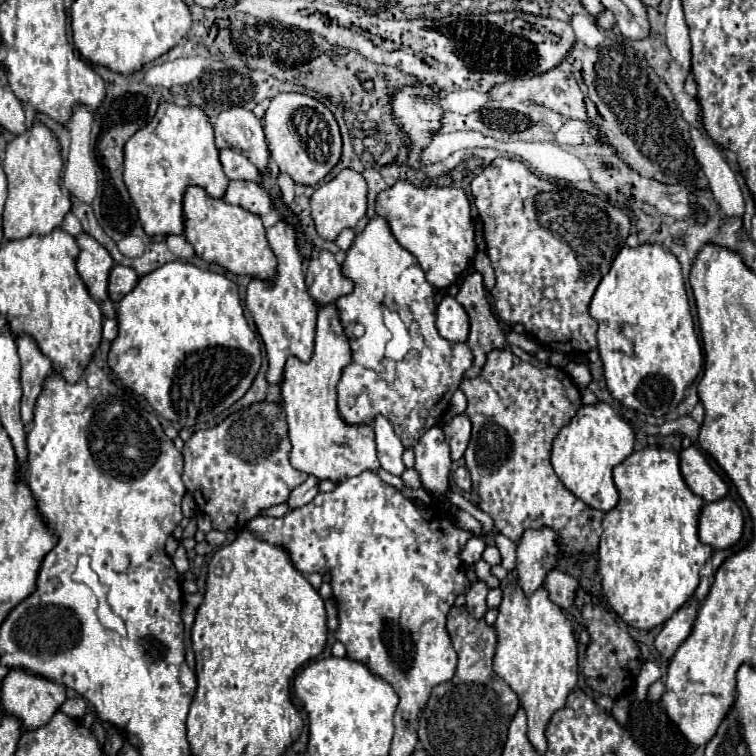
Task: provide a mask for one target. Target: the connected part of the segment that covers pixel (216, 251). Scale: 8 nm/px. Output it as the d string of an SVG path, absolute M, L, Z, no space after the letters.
M189 186L183 196L185 230L183 236L195 248L195 254L207 262L215 262L239 276L251 278L273 278L275 276L275 254L267 244L265 228L257 214L247 212L241 206L231 206L223 198L211 198L203 188Z

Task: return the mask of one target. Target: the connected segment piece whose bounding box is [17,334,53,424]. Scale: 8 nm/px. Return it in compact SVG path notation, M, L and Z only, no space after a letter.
M17 334L17 350L21 360L21 418L23 424L33 420L33 406L41 392L41 384L47 374L53 372L51 360L37 348L37 342L29 334Z

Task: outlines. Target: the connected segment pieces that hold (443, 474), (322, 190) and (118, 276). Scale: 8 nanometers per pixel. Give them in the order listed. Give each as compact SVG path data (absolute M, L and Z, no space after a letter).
M439 426L429 428L413 448L415 470L421 474L421 482L433 494L443 494L449 488L451 454L449 444Z
M341 170L333 180L321 184L311 196L311 216L321 238L335 240L343 228L355 228L367 210L367 182L355 170Z
M117 264L111 270L111 276L109 276L109 296L115 302L115 306L121 302L121 298L125 294L129 294L135 288L135 284L137 284L137 272L133 272L133 268Z

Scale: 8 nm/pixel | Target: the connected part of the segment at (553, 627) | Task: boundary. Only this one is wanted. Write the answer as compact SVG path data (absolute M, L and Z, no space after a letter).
M511 580L503 588L503 602L499 606L495 628L499 644L493 660L493 670L519 696L529 722L527 738L533 748L543 754L547 750L545 726L553 712L565 704L567 694L577 684L579 650L573 626L563 610L549 600L549 592L545 592L545 588L539 588L533 596L525 596L519 582Z

